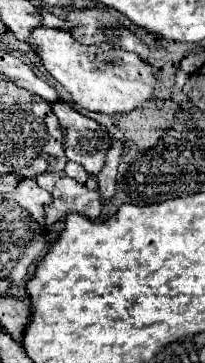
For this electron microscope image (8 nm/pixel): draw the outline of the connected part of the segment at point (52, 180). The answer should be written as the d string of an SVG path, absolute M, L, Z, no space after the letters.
M63 172L39 174L35 180L53 196L53 204L45 208L45 220L49 226L71 212L81 214L89 220L95 220L101 214L99 192L87 190L87 186L65 176Z

